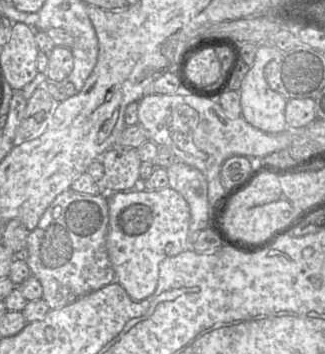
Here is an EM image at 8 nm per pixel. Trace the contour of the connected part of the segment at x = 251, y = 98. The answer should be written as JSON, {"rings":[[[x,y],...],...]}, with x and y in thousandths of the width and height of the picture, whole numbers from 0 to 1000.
{"rings":[[[791,130],[788,153],[766,201],[745,226],[735,268],[742,328],[782,362],[815,376],[865,376],[883,362],[877,339],[877,299],[883,280],[837,254],[815,218],[812,192],[840,167],[855,161],[865,141],[828,130]]]}

